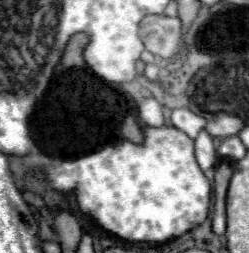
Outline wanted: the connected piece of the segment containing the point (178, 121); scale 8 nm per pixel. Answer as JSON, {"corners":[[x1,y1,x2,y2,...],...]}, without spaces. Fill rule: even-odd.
{"corners":[[175,108,171,112,171,124,183,132,187,132,187,136,195,138,199,134,201,128,207,126,207,120,195,112,191,112,189,108]]}

